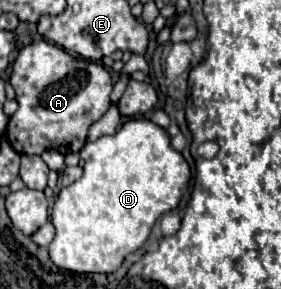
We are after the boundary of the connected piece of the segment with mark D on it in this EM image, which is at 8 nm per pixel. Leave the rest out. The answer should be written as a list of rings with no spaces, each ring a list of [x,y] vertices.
[[[148,119],[126,121],[116,135],[100,137],[94,143],[88,141],[82,147],[80,157],[84,159],[84,175],[76,183],[62,187],[56,197],[52,209],[56,237],[48,245],[48,253],[52,263],[66,271],[114,273],[120,269],[128,253],[134,253],[144,245],[156,219],[178,205],[182,197],[182,187],[188,187],[190,167],[184,157],[172,149],[168,133]]]

